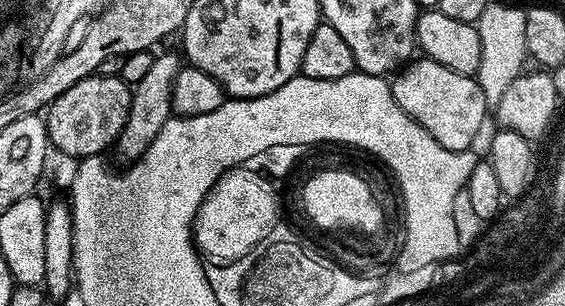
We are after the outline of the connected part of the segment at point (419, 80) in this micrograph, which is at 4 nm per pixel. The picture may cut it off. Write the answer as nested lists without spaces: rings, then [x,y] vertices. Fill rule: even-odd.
[[[427,57],[399,68],[391,84],[394,101],[398,101],[400,108],[422,125],[438,145],[451,151],[469,150],[484,127],[484,118],[490,115],[490,106],[473,76],[454,73],[454,69],[446,69],[446,65],[438,65]]]

